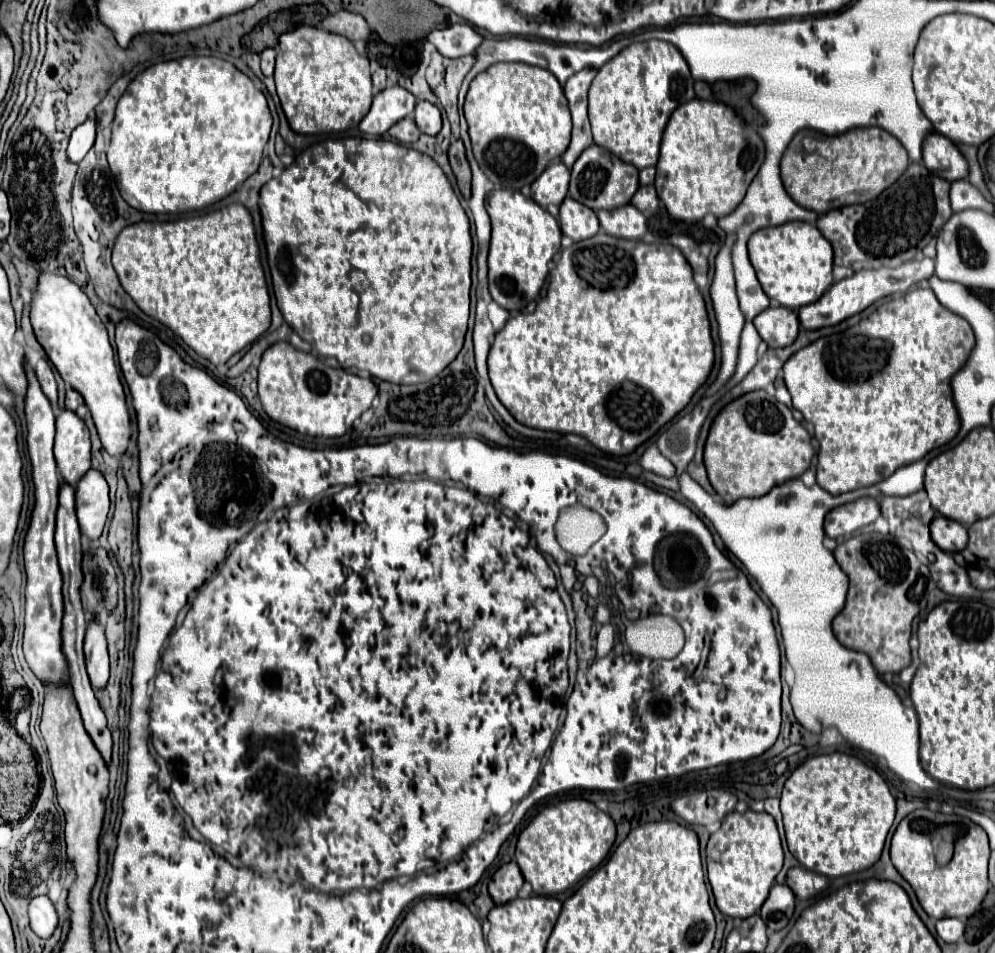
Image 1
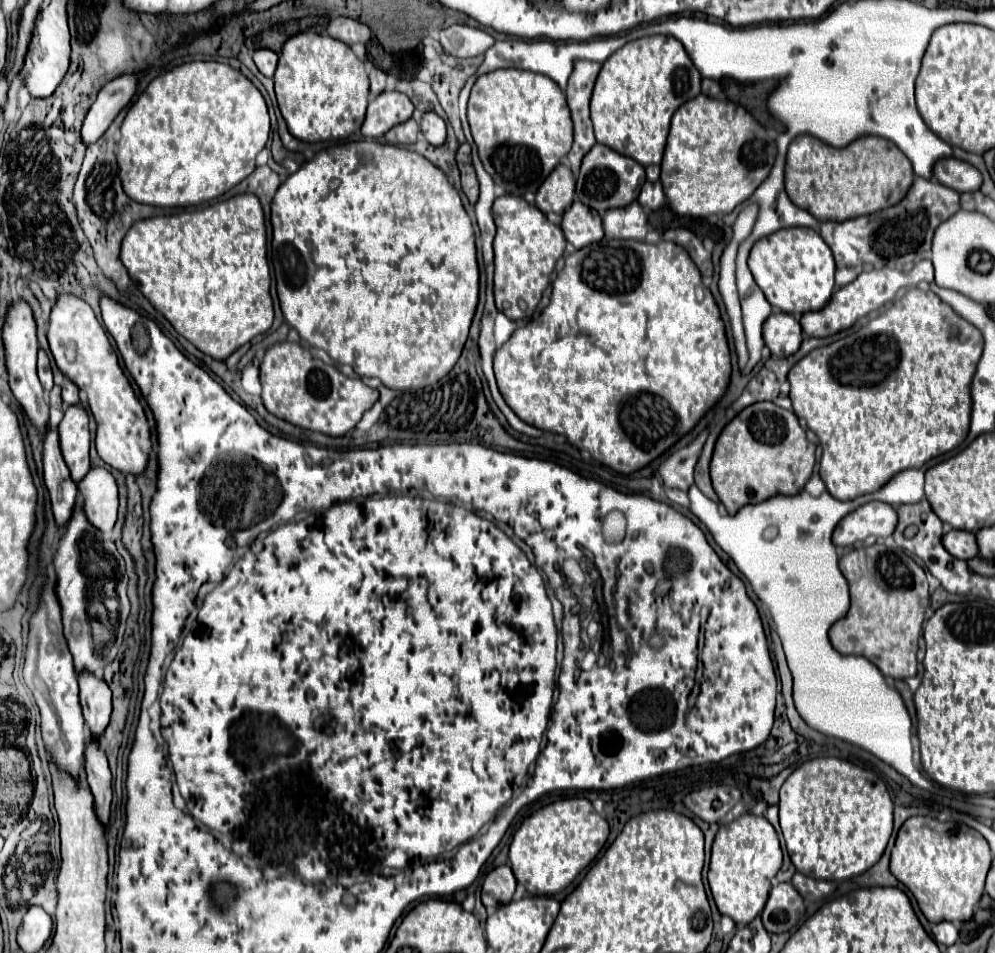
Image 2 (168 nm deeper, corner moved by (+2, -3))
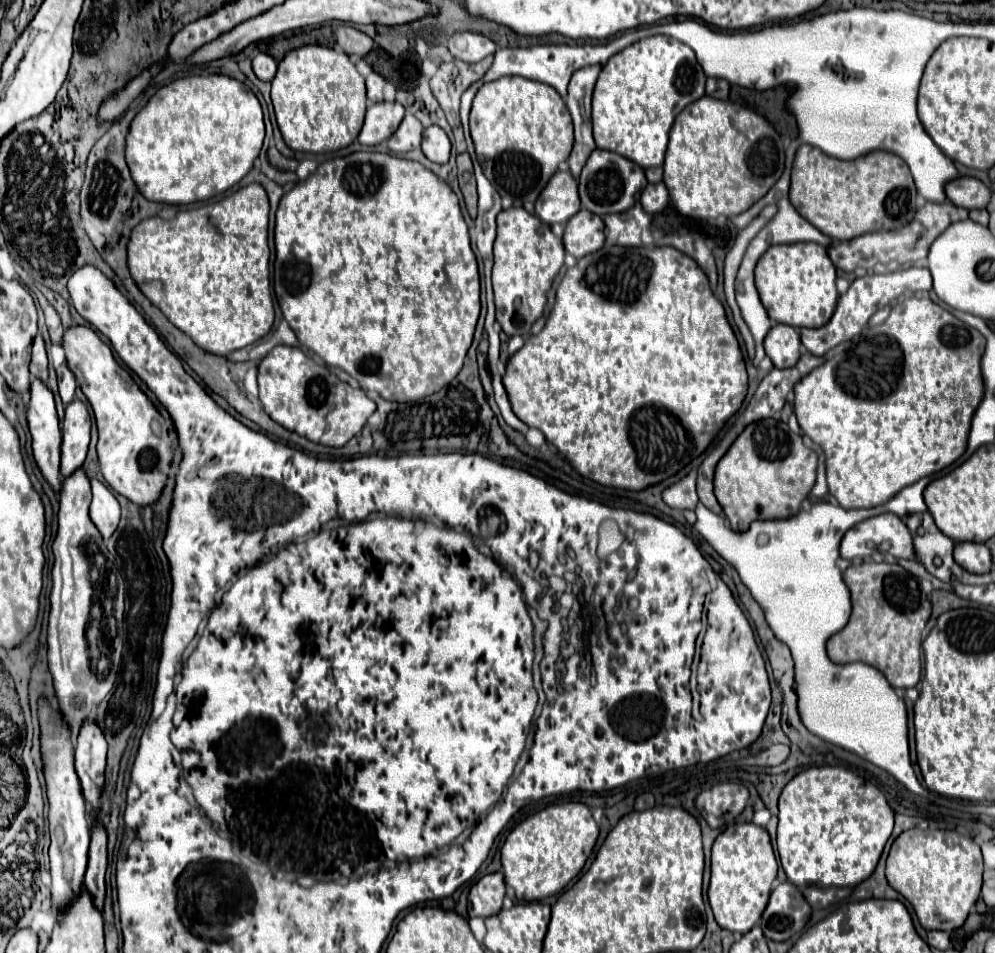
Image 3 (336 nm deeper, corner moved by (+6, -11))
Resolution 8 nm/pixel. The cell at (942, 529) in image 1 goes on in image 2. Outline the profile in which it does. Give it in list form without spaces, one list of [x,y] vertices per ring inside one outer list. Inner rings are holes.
[[[950,529],[948,533],[944,533],[942,537],[942,545],[944,549],[948,549],[950,555],[954,555],[956,559],[972,559],[978,555],[978,545],[976,545],[976,537],[970,531],[960,531],[960,529]]]

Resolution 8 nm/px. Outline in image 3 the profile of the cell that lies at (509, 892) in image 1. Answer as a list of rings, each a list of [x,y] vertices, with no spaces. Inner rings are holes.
[[[502,873],[484,875],[470,889],[470,895],[468,895],[468,901],[470,901],[468,917],[490,917],[490,915],[496,915],[502,909],[504,895],[506,895],[506,887],[504,887]]]

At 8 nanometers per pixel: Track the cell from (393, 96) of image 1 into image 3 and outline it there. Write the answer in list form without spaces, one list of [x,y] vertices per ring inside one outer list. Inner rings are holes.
[[[376,103],[366,111],[366,121],[360,131],[358,141],[362,145],[378,145],[392,137],[404,117],[404,107],[400,103]]]

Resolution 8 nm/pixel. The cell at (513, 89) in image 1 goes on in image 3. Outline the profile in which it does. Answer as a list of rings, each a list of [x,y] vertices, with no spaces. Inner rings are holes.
[[[500,77],[496,81],[484,83],[478,89],[470,111],[470,133],[484,175],[494,185],[494,189],[502,197],[510,197],[514,205],[534,201],[540,195],[542,187],[548,183],[548,179],[558,171],[558,165],[568,159],[574,145],[572,117],[564,99],[556,93],[554,87],[538,81],[528,81],[524,77]]]

